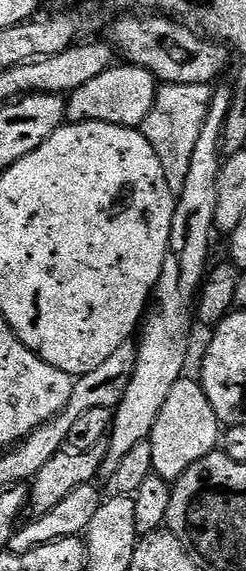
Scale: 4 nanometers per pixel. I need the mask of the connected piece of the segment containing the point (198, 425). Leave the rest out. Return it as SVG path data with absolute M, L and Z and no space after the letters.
M183 375L171 387L171 395L167 395L167 403L163 403L163 411L157 416L153 432L149 434L153 455L153 472L164 481L175 483L199 459L214 452L222 444L223 426L215 415L215 407L211 407L211 399L207 399L205 389L200 380Z

